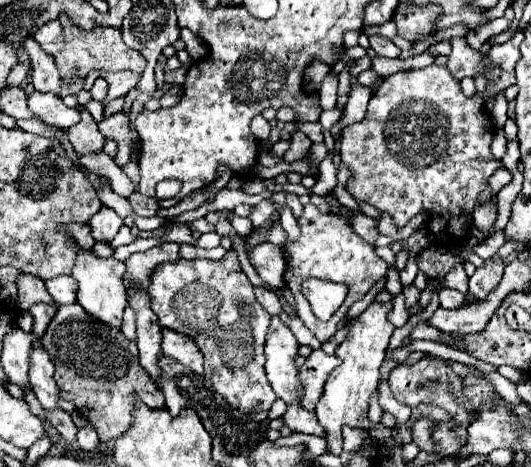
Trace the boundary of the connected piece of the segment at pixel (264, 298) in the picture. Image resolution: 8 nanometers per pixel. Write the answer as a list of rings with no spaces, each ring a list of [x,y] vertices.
[[[254,287],[254,295],[256,295],[258,303],[260,303],[270,315],[280,315],[282,303],[280,303],[280,299],[278,299],[276,293],[272,293],[272,291],[268,291],[268,289],[258,289],[258,287]]]

